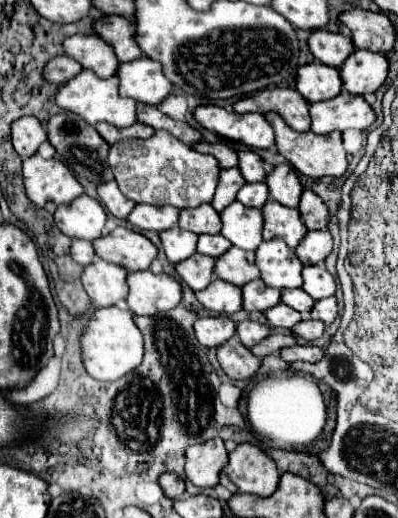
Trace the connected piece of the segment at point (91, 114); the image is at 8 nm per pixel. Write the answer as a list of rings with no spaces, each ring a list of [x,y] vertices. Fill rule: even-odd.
[[[84,69],[76,77],[66,81],[64,85],[60,85],[54,97],[56,97],[56,103],[60,109],[82,117],[88,125],[106,121],[114,127],[130,127],[132,123],[136,123],[136,103],[132,99],[118,95],[118,79],[116,77],[100,79],[92,71]]]

